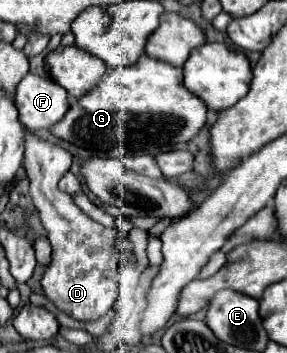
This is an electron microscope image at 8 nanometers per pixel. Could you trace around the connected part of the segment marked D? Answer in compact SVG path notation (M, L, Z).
M26 133L24 167L30 181L30 195L52 245L52 263L40 281L44 295L72 319L96 321L118 299L118 269L112 267L112 261L122 261L122 253L116 249L118 231L90 219L72 197L58 189L58 181L70 169L70 163L72 155L68 151Z

